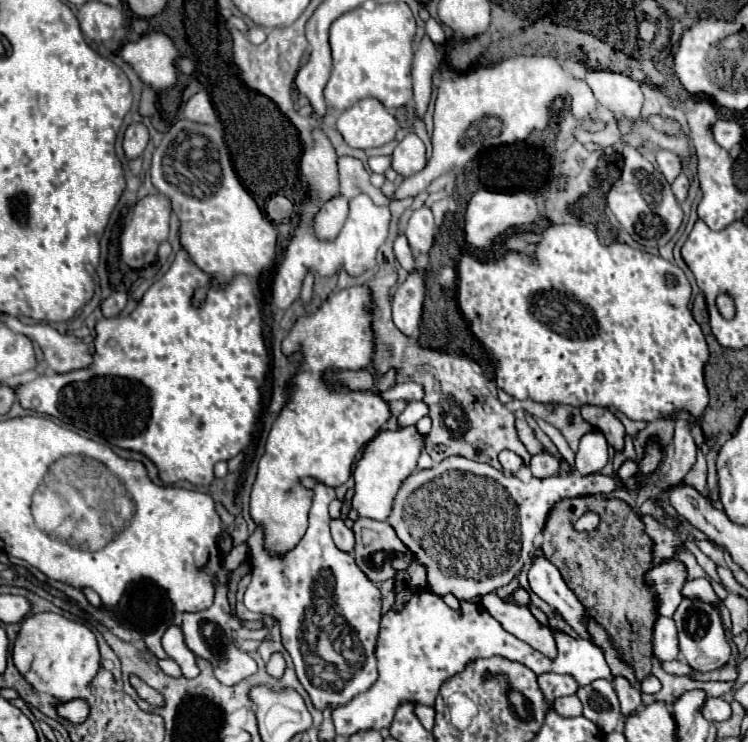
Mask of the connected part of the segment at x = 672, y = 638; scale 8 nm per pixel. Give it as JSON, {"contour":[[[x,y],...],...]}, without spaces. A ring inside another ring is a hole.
{"contour":[[[659,617],[653,627],[653,655],[659,661],[673,661],[679,657],[677,643],[677,627],[669,621],[669,617]]]}

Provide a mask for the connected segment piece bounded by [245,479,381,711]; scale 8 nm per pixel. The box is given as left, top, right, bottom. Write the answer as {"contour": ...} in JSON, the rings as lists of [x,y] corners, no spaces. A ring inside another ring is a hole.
{"contour":[[[311,479],[303,483],[311,487],[315,495],[309,511],[309,529],[301,543],[279,559],[263,549],[261,529],[255,529],[247,539],[251,549],[251,585],[245,591],[245,607],[279,621],[283,647],[293,657],[297,677],[311,695],[313,705],[323,711],[327,705],[339,707],[347,703],[377,681],[375,641],[381,619],[381,593],[375,583],[359,573],[353,555],[335,549],[329,533],[331,519],[327,513],[331,499],[335,499],[335,489]],[[323,569],[329,569],[333,575]],[[319,575],[321,581],[317,583]]]}

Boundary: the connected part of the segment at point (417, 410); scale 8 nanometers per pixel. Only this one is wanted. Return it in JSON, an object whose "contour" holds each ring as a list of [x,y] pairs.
{"contour":[[[413,401],[405,407],[405,411],[397,417],[397,427],[403,429],[403,427],[411,427],[415,425],[421,417],[427,415],[427,405],[423,405],[423,401]]]}

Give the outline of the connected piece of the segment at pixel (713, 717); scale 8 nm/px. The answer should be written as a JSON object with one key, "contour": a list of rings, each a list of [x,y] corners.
{"contour":[[[722,699],[722,701],[707,701],[705,709],[703,709],[703,717],[707,721],[725,721],[731,716],[732,710],[730,704]]]}

